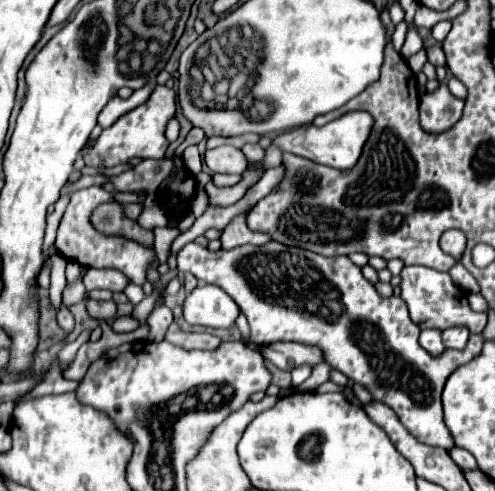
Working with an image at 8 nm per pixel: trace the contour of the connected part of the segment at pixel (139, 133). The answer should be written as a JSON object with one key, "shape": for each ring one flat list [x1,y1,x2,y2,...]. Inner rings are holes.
{"shape":[[155,84,145,104,121,116,111,128,103,130,95,142,87,144,87,150,83,154,85,164,87,166,115,166,119,162,127,162,129,158,165,158,167,148,169,148,169,140,165,138,165,126,173,118,175,108,177,108,175,92,161,84]]}

